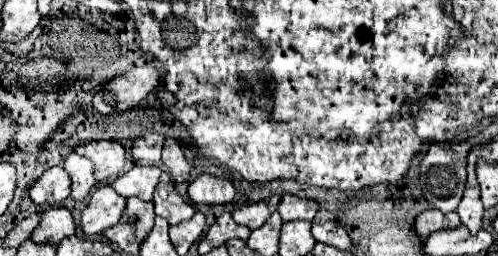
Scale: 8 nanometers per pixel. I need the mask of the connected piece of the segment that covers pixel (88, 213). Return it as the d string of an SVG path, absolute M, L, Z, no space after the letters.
M110 186L96 188L88 206L82 212L82 230L88 236L96 236L112 228L116 222L120 222L120 216L124 214L124 206L126 200Z

